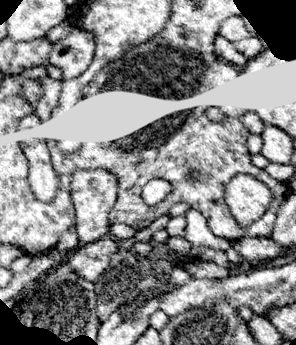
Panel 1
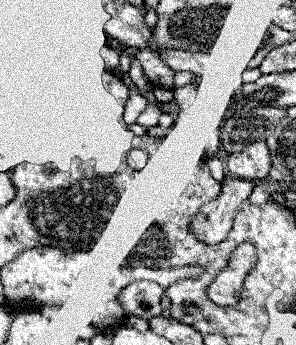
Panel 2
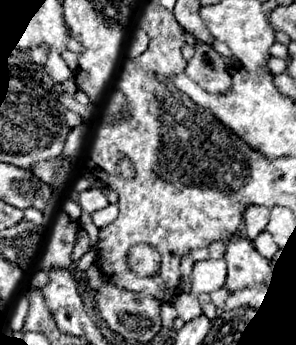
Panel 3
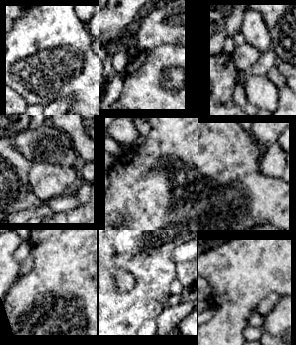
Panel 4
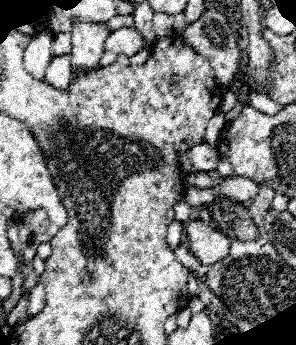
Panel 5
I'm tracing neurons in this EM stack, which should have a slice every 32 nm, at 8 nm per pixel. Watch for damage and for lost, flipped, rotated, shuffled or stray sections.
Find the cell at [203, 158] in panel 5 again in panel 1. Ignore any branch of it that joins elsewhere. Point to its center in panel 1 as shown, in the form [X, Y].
[176, 227]

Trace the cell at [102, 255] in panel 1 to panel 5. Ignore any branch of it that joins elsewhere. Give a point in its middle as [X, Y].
[208, 246]

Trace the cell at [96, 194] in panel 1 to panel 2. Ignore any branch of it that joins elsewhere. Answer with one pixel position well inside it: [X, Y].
[212, 224]

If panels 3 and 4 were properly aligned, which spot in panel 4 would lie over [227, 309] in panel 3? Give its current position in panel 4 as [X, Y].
[284, 64]

